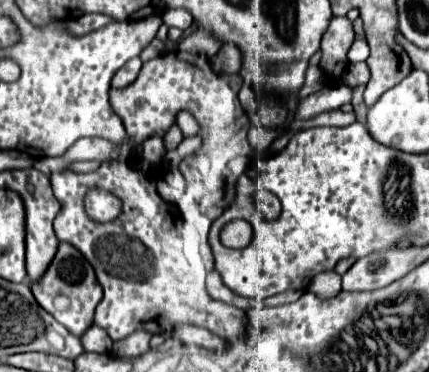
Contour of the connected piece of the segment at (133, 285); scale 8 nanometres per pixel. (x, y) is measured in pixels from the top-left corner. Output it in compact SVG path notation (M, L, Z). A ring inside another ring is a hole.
M104 161L98 167L98 171L84 173L84 175L74 173L74 171L52 173L50 183L52 183L56 199L62 205L58 217L54 219L56 237L60 241L66 241L66 243L74 245L88 259L88 263L94 267L98 283L104 289L104 297L96 307L94 323L98 327L106 329L106 333L112 339L124 339L126 335L130 335L136 329L146 329L146 331L150 331L154 335L166 331L166 327L158 321L158 317L162 313L168 313L168 331L172 331L172 327L176 323L192 323L192 325L206 327L208 331L212 331L214 335L218 335L218 337L222 337L226 341L240 337L240 333L246 327L246 313L242 309L234 307L234 305L230 309L228 303L214 301L206 293L206 287L204 287L206 267L202 263L202 255L200 255L200 251L192 253L188 249L186 239L182 239L180 233L176 231L174 215L170 213L168 203L158 195L156 181L150 175L144 175L140 171L130 169L124 161ZM90 187L104 187L104 189L108 189L108 193L120 197L122 211L120 211L120 217L116 217L116 221L100 225L98 221L92 221L86 215L84 193L88 193Z

